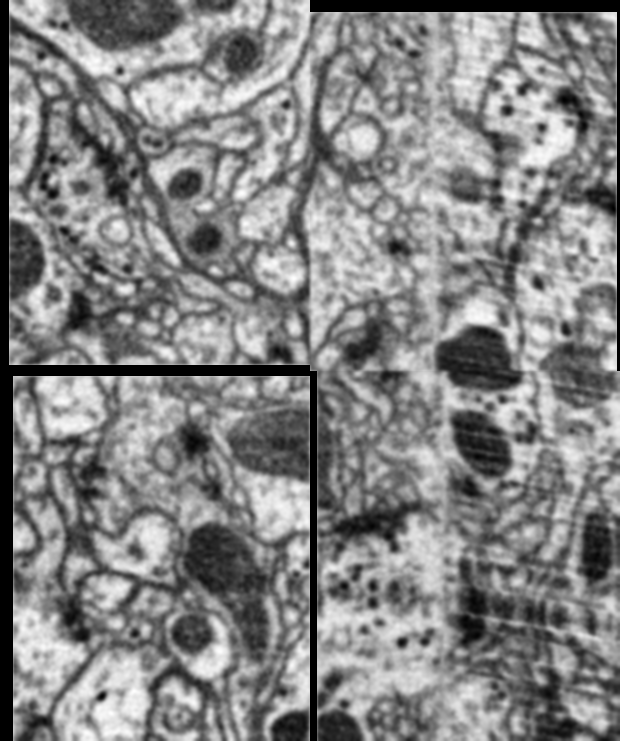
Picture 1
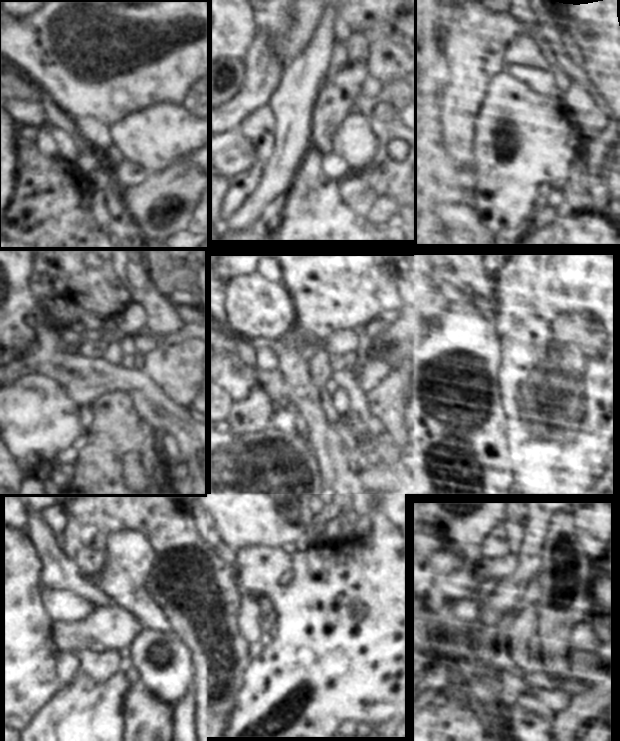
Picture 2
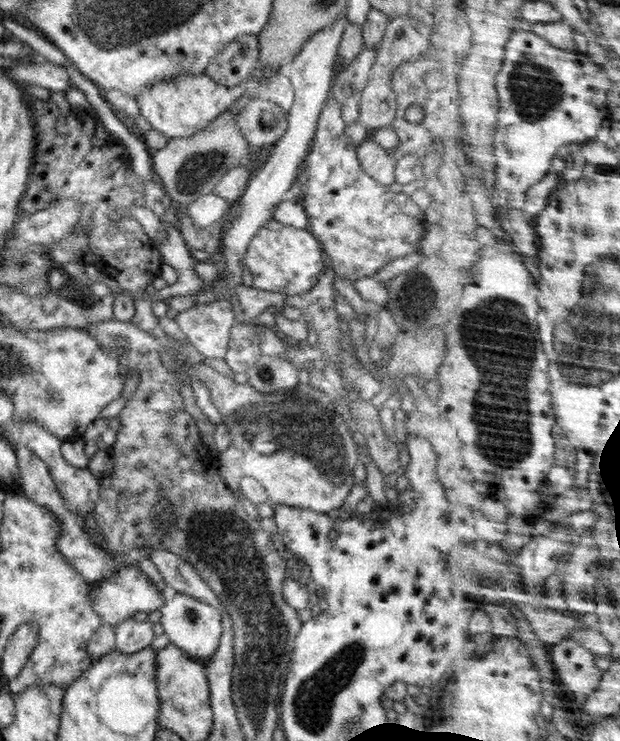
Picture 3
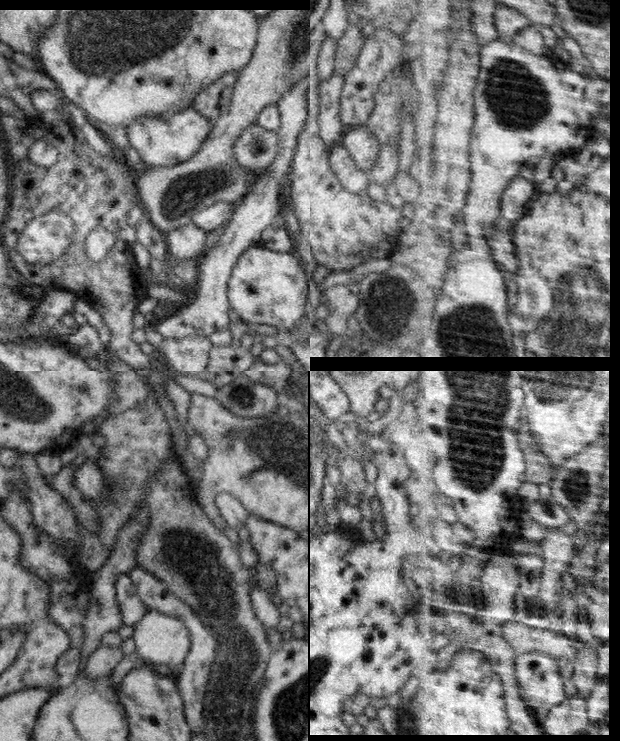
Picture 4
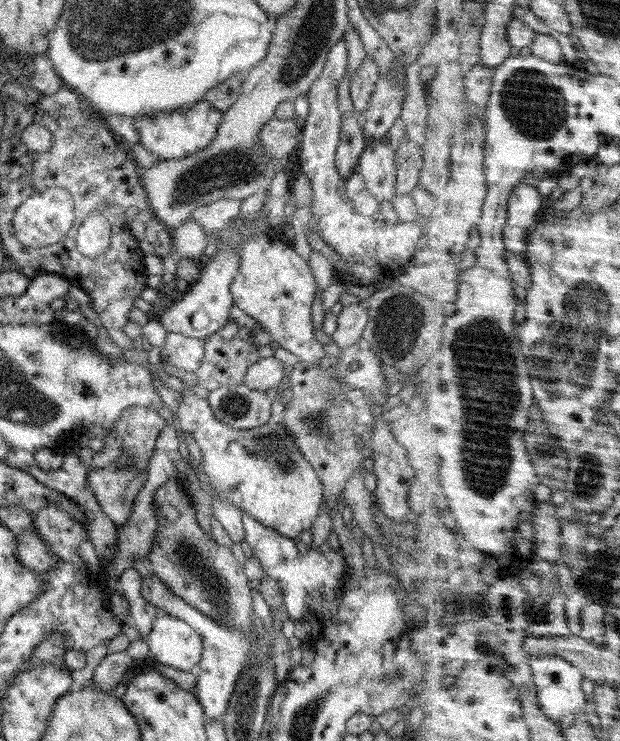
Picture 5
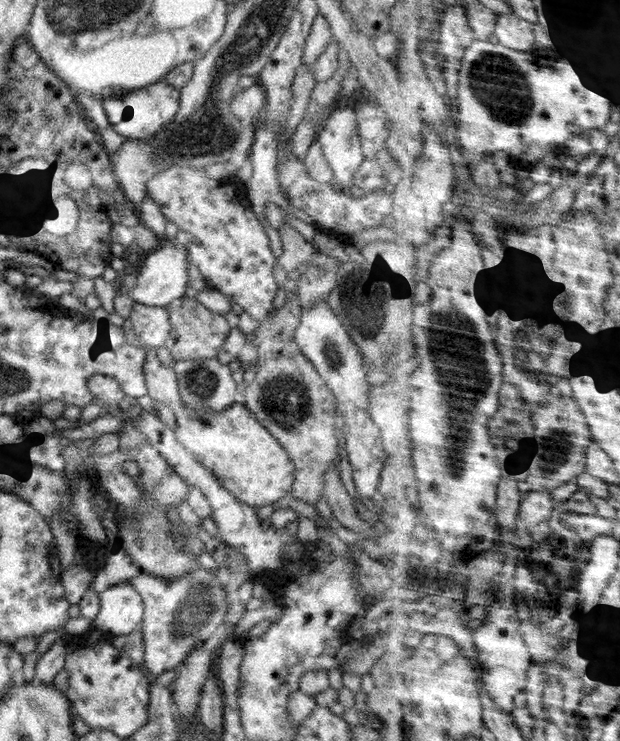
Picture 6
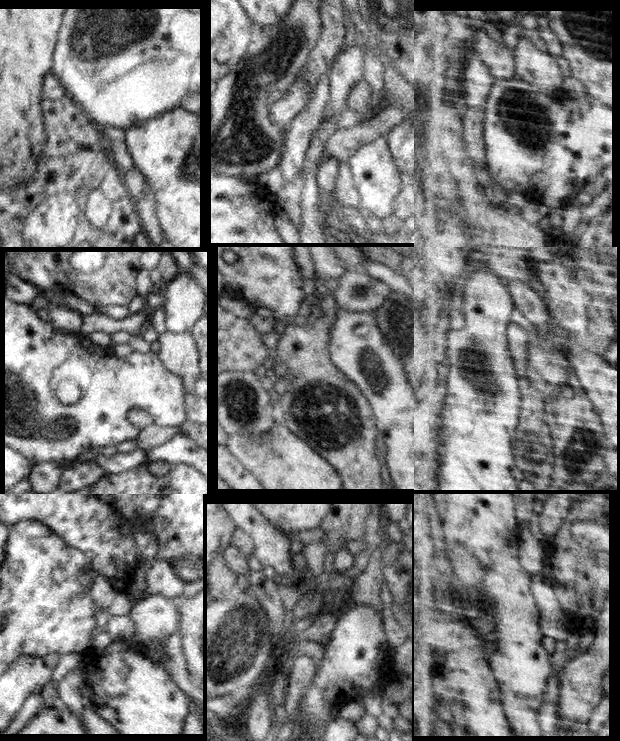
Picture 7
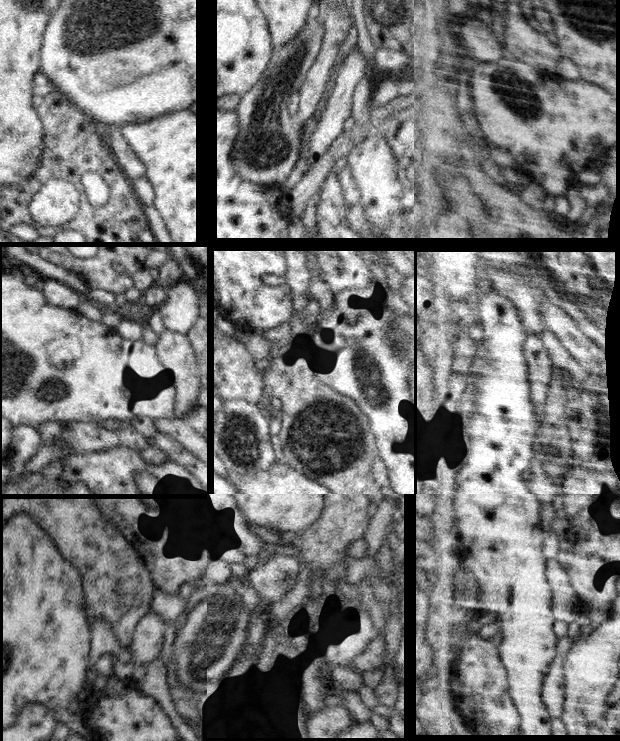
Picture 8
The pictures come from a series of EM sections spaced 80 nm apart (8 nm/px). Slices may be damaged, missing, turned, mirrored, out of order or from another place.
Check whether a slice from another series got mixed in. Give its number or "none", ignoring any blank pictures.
none

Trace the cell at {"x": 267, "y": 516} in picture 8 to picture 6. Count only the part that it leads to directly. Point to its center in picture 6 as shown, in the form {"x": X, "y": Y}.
{"x": 248, "y": 462}

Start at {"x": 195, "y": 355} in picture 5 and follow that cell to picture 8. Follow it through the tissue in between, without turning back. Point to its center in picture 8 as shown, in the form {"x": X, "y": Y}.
{"x": 175, "y": 354}

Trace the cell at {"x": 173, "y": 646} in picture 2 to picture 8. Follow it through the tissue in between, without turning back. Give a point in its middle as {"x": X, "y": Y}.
{"x": 147, "y": 643}

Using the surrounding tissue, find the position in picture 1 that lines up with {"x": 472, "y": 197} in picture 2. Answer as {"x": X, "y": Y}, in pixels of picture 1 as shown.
{"x": 479, "y": 187}

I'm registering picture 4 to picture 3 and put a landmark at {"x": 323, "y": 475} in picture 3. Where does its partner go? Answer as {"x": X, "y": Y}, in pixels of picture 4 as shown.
{"x": 300, "y": 492}

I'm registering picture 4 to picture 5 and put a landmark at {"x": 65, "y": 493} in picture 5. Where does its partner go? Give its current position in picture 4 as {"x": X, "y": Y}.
{"x": 59, "y": 495}

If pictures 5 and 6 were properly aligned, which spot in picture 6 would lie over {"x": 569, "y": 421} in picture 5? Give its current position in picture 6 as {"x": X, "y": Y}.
{"x": 536, "y": 409}

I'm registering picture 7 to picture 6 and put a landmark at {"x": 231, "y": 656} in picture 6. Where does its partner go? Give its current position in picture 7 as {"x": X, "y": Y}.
{"x": 276, "y": 689}

